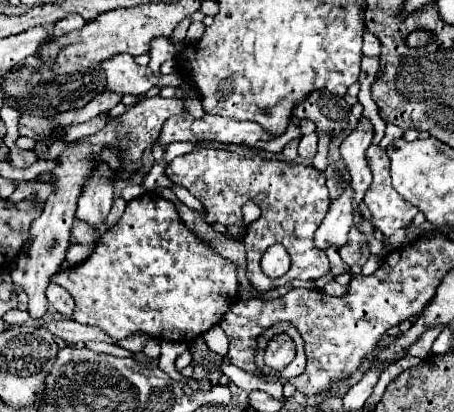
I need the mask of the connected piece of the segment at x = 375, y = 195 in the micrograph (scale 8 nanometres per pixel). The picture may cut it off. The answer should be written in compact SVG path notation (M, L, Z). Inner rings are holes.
M371 146L367 156L369 166L373 164L373 184L365 194L365 206L373 214L373 228L381 230L389 238L395 230L407 228L419 210L403 200L391 186L387 152L383 152L379 146Z

